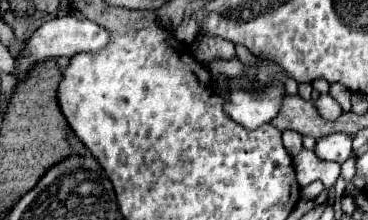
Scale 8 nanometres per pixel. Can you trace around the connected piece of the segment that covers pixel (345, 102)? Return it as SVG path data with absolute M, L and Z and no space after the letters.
M331 83L329 93L331 93L331 95L335 97L335 101L341 105L343 113L347 113L347 111L349 111L349 99L351 99L351 91L349 91L347 87L339 85L339 83Z

